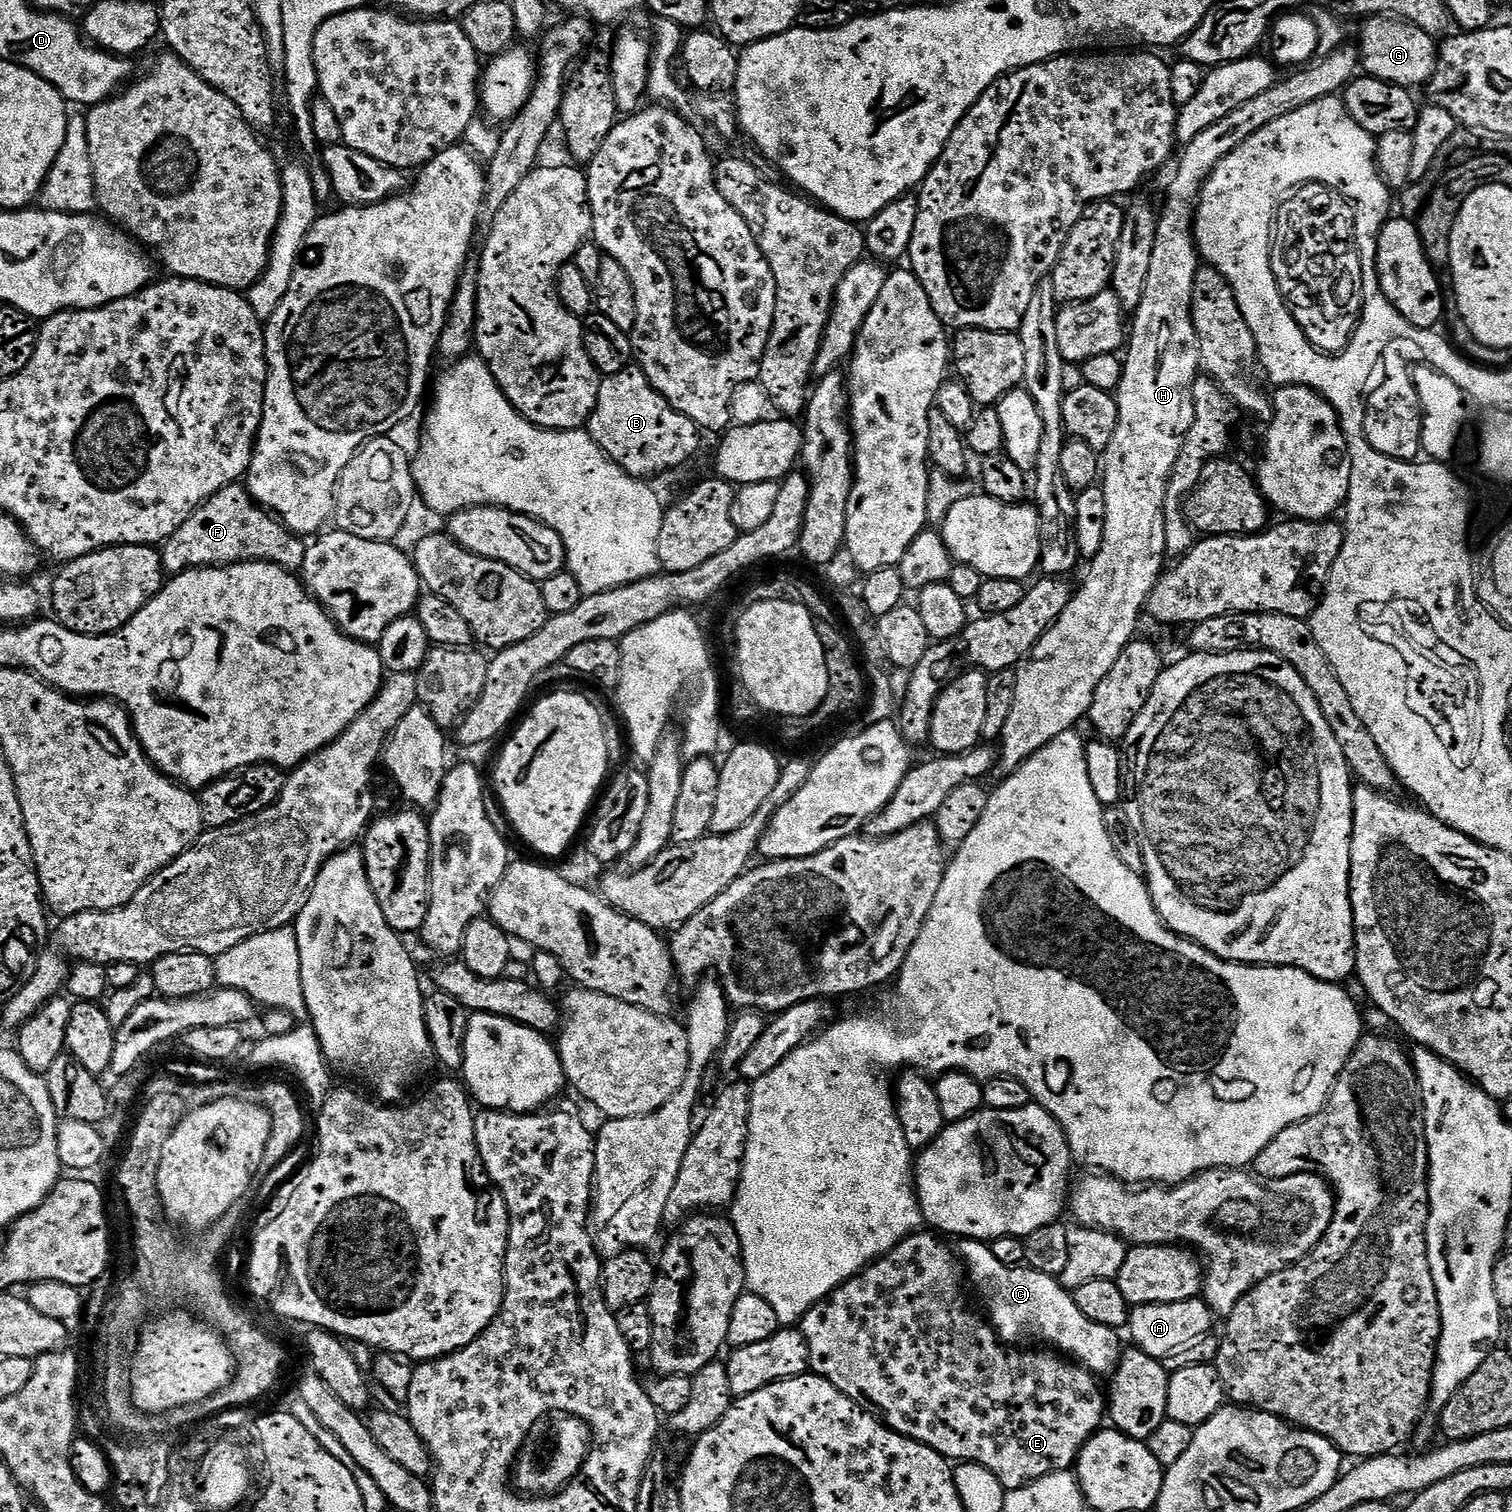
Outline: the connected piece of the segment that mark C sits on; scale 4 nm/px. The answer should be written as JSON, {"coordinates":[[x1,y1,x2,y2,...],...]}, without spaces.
{"coordinates":[[964,1240,958,1248,967,1275,976,1283,984,1295,988,1307,987,1319,1000,1339,1005,1342,1028,1342,1024,1340,1045,1340,1045,1345,1059,1350,1065,1357,1079,1362,1089,1372,1104,1378,1115,1373,1120,1365,1121,1333,1115,1328,1098,1326,1090,1322,1074,1302,1072,1292,1054,1276,1036,1272,1030,1267,1007,1268,994,1258,991,1247,978,1240]]}

